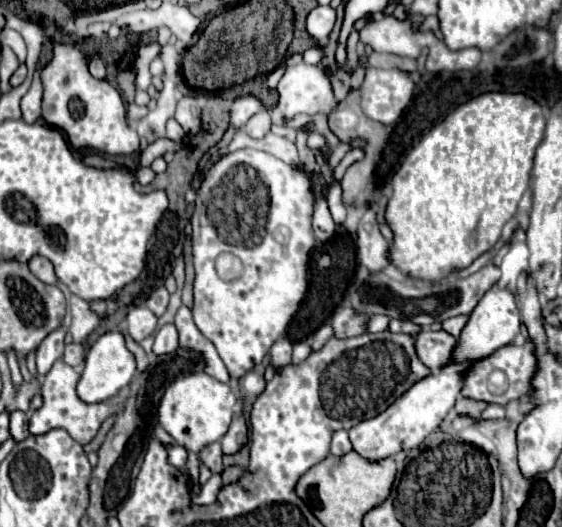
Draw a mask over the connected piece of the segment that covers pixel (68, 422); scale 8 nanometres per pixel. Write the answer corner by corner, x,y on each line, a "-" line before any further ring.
57,360
53,364
53,368
49,370
49,374
43,380
43,406
39,410
35,410
33,416
29,418
29,432
33,436
47,434
53,428
63,428
75,442
85,446
95,438
103,420
107,420
109,416
117,416
123,410
123,404
125,404
123,392
111,396
105,402
97,402
97,404
83,402
75,392
79,378
81,378
81,374
75,368
67,366
63,360

